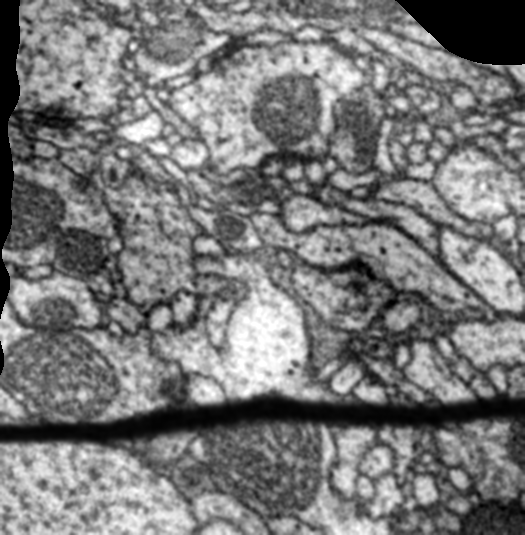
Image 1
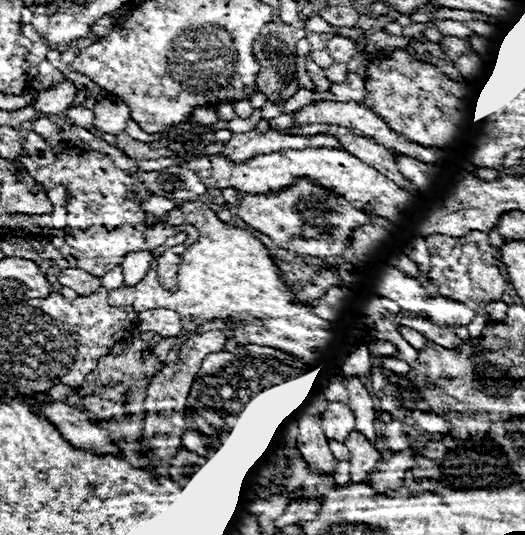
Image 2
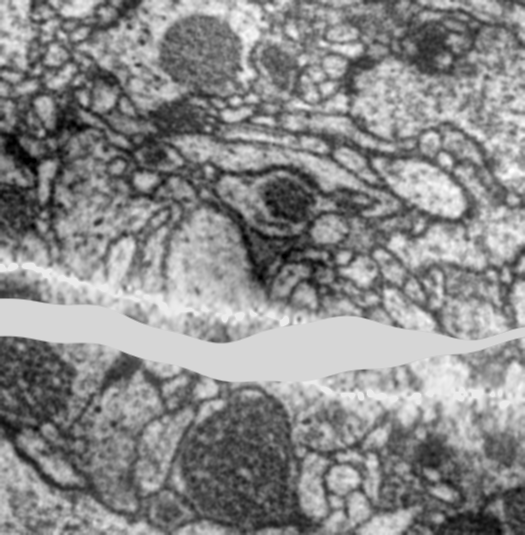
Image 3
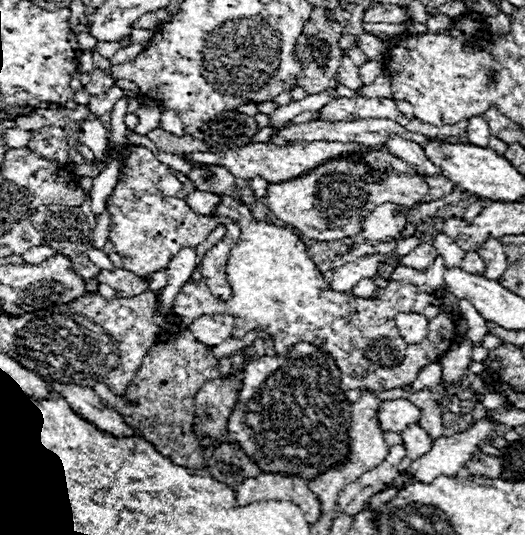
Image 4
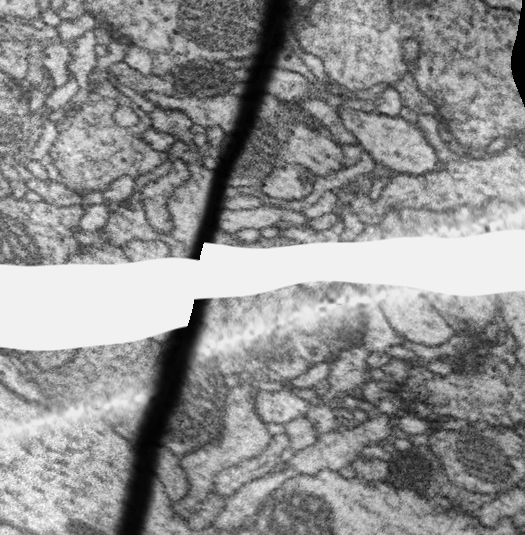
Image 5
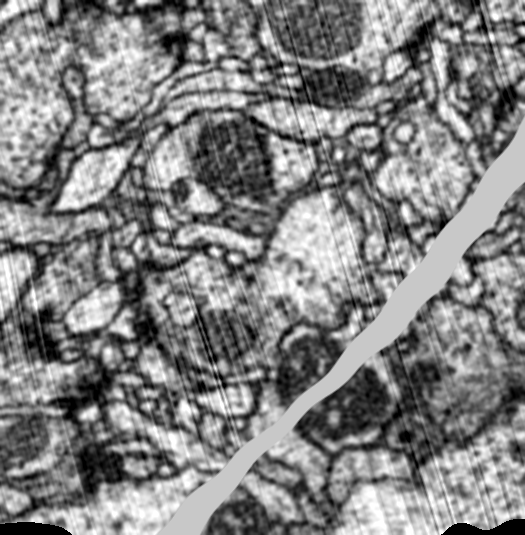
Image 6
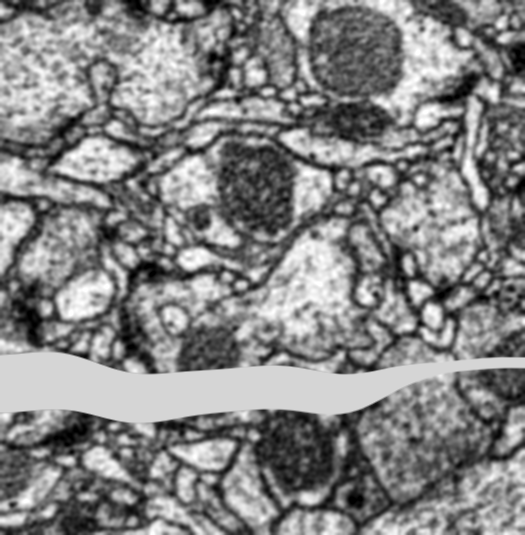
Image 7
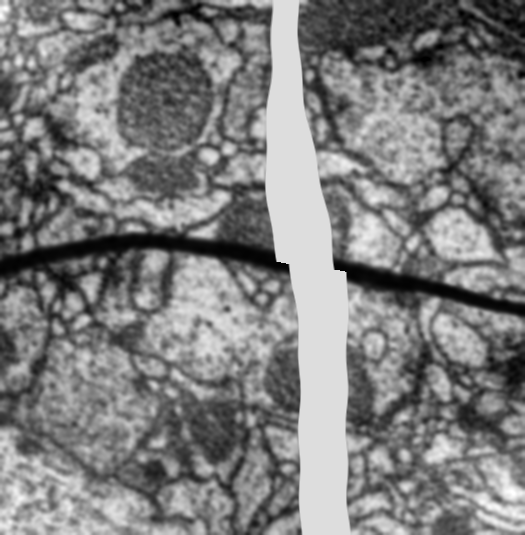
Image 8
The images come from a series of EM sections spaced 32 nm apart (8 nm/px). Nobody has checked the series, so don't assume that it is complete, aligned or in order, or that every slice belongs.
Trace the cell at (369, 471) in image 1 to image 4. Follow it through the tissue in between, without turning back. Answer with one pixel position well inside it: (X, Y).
(396, 415)

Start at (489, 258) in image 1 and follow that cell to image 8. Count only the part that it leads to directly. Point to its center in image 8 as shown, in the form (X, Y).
(453, 233)

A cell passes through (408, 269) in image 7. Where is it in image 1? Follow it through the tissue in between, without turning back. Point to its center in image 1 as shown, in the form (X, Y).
(186, 306)

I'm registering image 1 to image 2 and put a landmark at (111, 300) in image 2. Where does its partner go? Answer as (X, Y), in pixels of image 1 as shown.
(157, 349)

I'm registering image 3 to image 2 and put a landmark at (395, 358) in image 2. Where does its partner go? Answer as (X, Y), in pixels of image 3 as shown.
(416, 421)

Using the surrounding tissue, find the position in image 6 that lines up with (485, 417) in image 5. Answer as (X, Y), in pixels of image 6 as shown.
(22, 399)

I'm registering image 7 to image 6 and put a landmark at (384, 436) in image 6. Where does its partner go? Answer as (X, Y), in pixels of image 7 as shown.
(335, 500)

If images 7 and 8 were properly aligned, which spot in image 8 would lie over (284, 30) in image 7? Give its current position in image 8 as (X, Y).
(237, 78)

